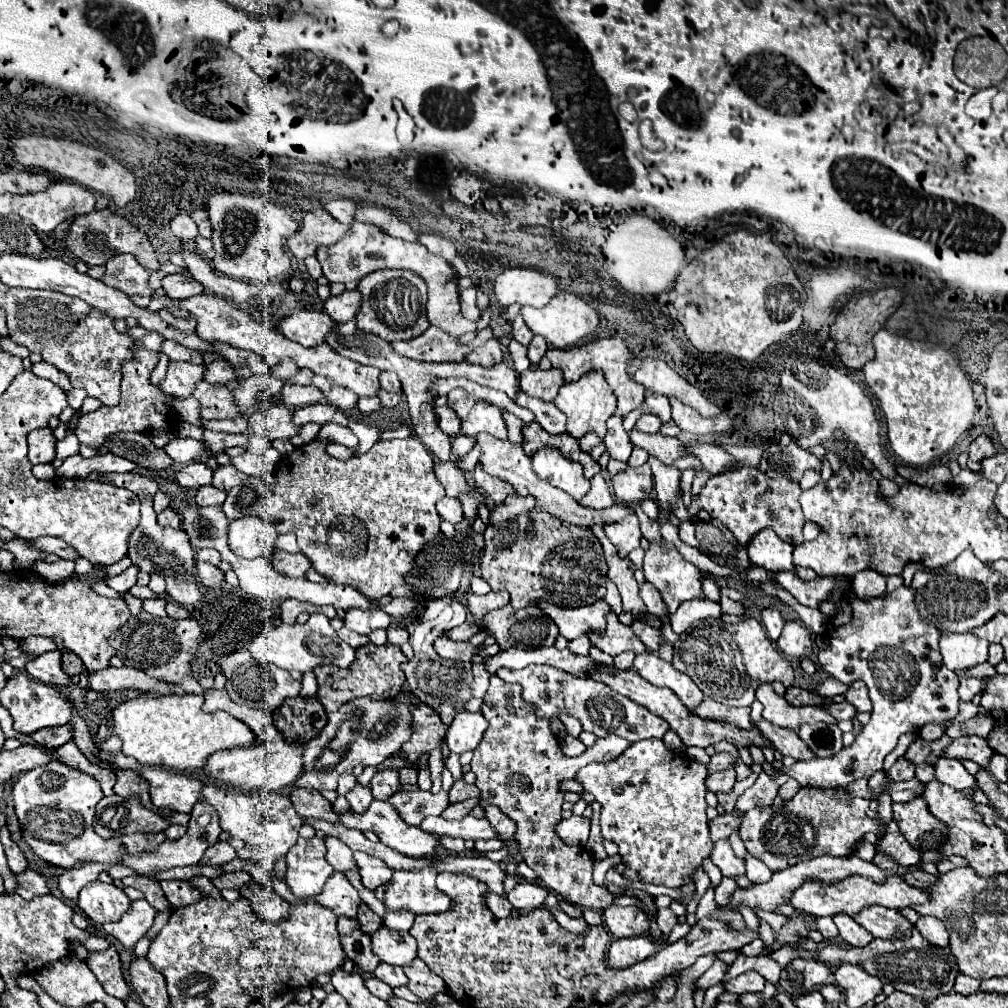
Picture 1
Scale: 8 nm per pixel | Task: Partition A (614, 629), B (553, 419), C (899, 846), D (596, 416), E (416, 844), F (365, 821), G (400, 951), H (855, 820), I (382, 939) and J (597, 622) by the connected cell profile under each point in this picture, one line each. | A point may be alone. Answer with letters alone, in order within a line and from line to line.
A
B
C
D
E F
G I
H
J

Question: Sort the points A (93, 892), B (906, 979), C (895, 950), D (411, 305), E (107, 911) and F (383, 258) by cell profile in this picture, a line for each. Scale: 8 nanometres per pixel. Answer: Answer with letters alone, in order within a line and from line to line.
A E
B C
D
F

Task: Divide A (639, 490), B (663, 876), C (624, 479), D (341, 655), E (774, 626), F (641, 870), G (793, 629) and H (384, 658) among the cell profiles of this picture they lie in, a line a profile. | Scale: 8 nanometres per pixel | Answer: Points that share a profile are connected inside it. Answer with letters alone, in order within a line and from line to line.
A C
B F
D
E
G
H

